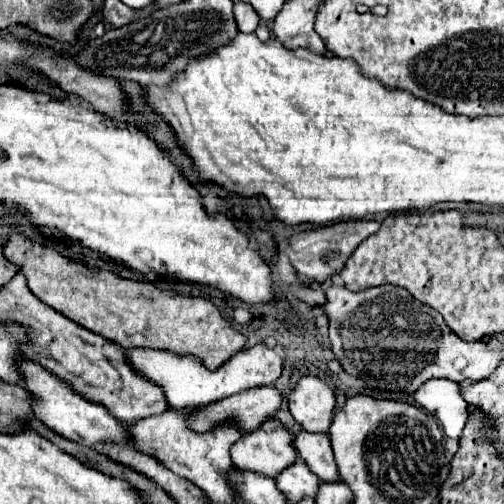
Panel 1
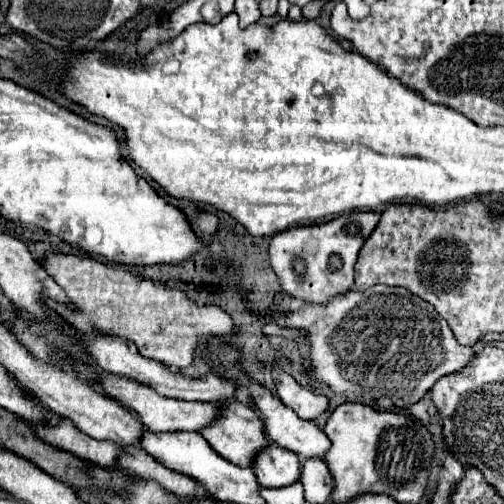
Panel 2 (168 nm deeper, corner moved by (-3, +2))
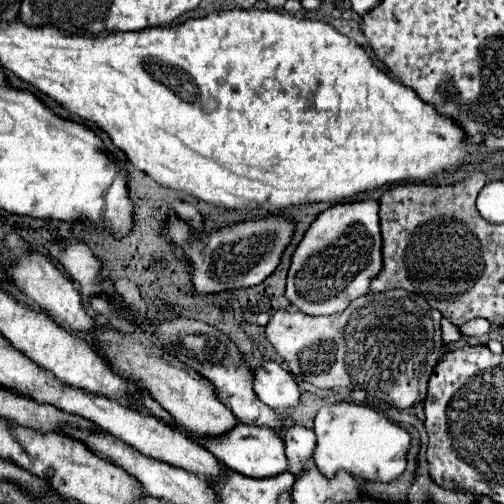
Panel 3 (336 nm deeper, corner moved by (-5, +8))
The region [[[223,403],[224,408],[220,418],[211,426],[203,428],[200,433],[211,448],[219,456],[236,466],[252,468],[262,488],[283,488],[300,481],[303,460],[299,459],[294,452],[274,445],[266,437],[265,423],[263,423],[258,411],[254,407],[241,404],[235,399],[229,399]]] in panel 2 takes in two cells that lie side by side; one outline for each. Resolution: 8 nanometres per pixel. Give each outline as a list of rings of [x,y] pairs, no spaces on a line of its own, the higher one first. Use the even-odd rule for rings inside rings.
[[[229,399],[223,402],[224,408],[220,418],[213,422],[211,426],[206,426],[201,430],[201,436],[210,444],[211,448],[236,466],[243,468],[253,468],[255,460],[260,451],[266,450],[272,445],[272,441],[265,434],[265,423],[263,423],[260,414],[252,406],[241,404],[235,399]]]
[[[272,444],[260,451],[252,469],[262,488],[283,488],[300,481],[302,461],[294,452]]]

